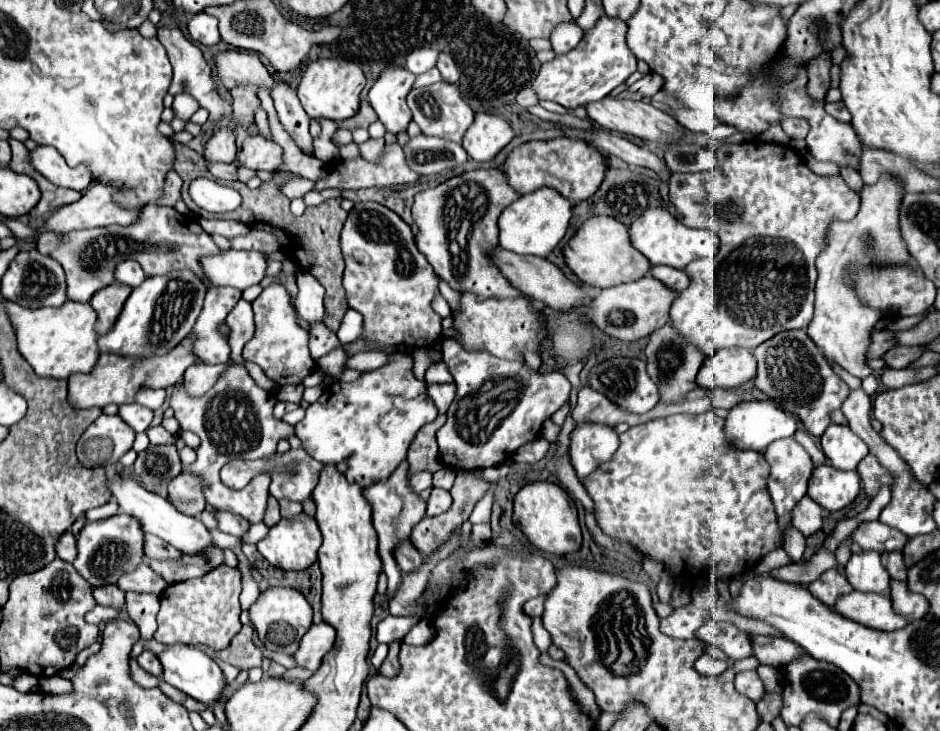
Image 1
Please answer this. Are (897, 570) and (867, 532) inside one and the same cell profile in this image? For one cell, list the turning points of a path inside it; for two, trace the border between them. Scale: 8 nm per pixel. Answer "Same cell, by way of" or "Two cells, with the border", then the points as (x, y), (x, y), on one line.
Two cells, with the border (881, 553), (893, 550), (902, 550)

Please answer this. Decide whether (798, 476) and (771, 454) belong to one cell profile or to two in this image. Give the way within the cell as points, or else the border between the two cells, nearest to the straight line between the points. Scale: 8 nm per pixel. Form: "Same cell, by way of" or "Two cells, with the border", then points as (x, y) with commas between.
Same cell, by way of (786, 461)

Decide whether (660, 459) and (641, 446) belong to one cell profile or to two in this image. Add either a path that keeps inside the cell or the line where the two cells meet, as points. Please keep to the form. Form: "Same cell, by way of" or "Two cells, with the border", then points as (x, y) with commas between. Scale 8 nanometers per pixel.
Same cell, by way of (659, 460)

